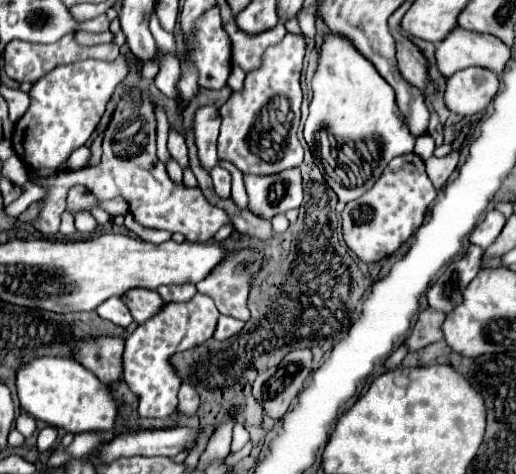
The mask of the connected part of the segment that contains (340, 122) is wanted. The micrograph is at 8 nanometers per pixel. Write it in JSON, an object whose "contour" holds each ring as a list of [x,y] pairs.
{"contour":[[[328,34],[320,48],[318,70],[312,78],[312,104],[310,114],[304,125],[304,140],[317,160],[315,134],[326,130],[340,144],[350,142],[366,142],[370,138],[380,142],[382,157],[374,175],[379,176],[388,163],[396,156],[410,154],[414,148],[414,138],[404,124],[404,116],[400,114],[392,86],[376,72],[376,68],[350,44],[350,40]]]}

